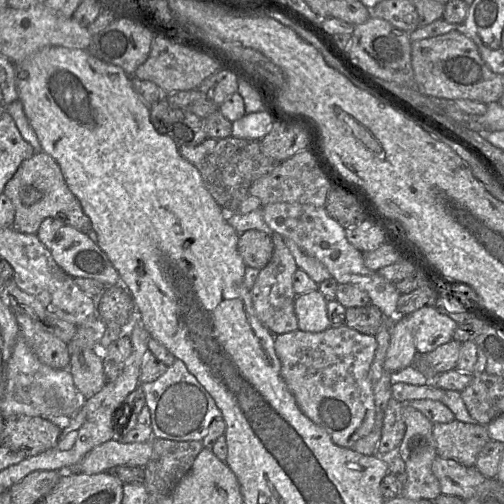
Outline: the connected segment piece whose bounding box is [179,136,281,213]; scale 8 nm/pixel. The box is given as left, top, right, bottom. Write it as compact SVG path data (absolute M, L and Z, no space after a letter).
M233 136L207 138L197 146L179 147L179 153L199 170L206 188L227 213L238 211L239 203L249 195L251 184L281 163L263 152L260 140Z

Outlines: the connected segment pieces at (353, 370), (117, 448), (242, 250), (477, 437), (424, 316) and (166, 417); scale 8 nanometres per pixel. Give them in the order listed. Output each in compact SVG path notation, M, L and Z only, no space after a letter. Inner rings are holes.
M344 324L331 326L322 332L305 332L298 329L275 335L274 349L281 362L281 376L298 407L304 415L323 428L336 445L352 448L359 439L373 430L376 407L369 370L377 349L374 335L363 334Z
M113 438L93 448L72 470L97 474L120 465L145 467L151 454L152 441L124 443Z
M250 229L239 233L237 249L246 266L261 270L270 261L274 245L271 236Z
M457 419L449 423L435 423L433 437L439 456L467 467L475 465L479 452L490 441L487 425Z
M424 306L408 317L416 350L428 353L453 339L458 323L440 313L434 306Z
M176 359L156 380L140 382L146 405L151 413L151 428L154 438L175 441L202 441L214 419L222 418L208 391L191 374L182 360Z

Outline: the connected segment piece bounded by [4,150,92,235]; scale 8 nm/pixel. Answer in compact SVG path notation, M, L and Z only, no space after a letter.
M43 150L35 152L20 164L7 182L4 193L15 207L12 227L18 232L36 235L41 222L47 217L59 219L86 234L92 231L90 218L84 213L79 199L69 189L59 164Z

